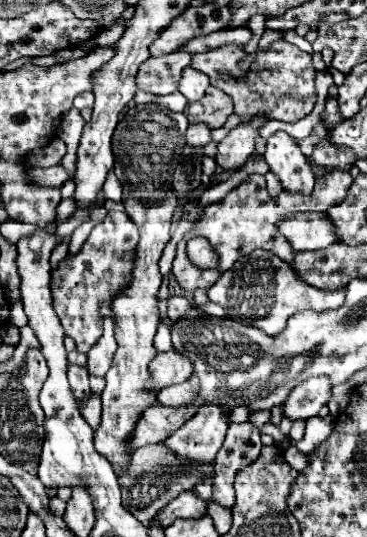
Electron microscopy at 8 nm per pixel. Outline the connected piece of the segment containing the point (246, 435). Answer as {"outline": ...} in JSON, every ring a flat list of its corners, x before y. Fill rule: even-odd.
{"outline":[[230,424,226,440,216,456,214,472,216,476,213,479,213,492,211,499,214,504,232,508,235,500,234,479,236,472,242,470,244,466,252,464,262,450,260,442,260,430,250,424]]}

